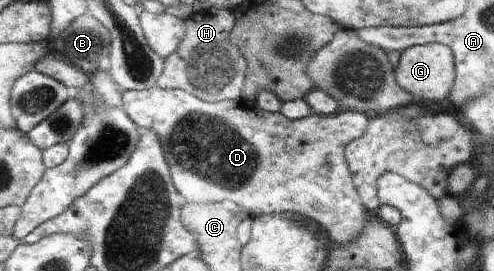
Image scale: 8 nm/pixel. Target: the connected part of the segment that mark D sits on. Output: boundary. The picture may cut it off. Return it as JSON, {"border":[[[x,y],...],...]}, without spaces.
{"border":[[[156,85],[147,90],[124,91],[122,108],[139,129],[154,131],[166,156],[174,187],[185,201],[212,203],[228,199],[252,215],[298,213],[322,223],[336,245],[352,245],[362,235],[368,212],[352,183],[344,150],[352,140],[364,135],[368,115],[340,109],[334,115],[312,113],[298,121],[288,121],[280,113],[266,113],[254,101],[241,98],[205,102],[182,89],[162,89]]]}

